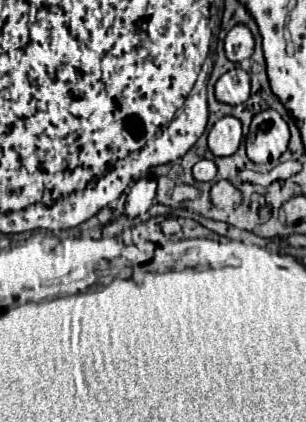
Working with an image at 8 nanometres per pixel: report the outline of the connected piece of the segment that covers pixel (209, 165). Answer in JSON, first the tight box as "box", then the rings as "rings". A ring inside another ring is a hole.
{"box":[192,159,218,181],"rings":[[[202,159],[202,161],[198,161],[194,165],[192,173],[194,173],[194,179],[196,181],[214,181],[216,179],[216,173],[218,173],[218,167],[210,159]]]}

